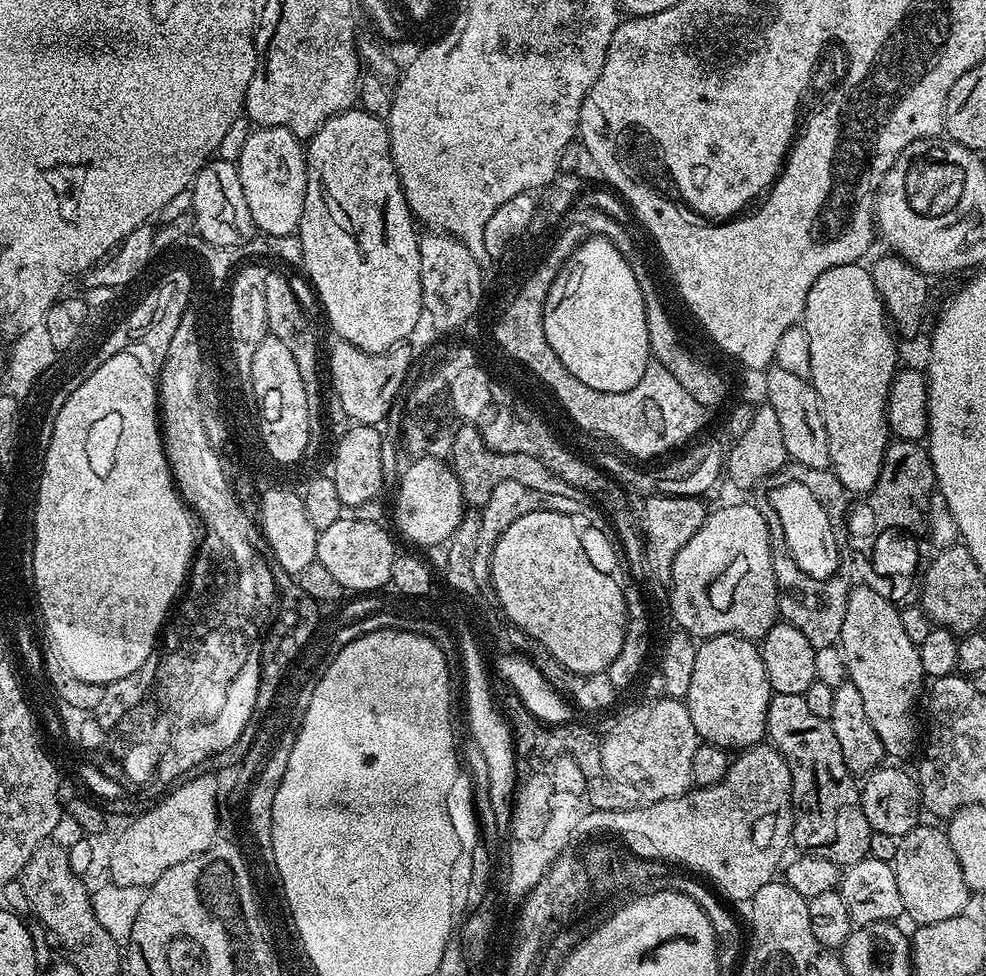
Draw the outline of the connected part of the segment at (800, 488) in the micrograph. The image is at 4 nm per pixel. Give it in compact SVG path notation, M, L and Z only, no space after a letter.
M788 483L770 494L771 504L784 528L787 546L798 566L815 580L827 580L833 577L842 563L841 547L834 538L834 532L822 508L822 504L812 491L802 484Z

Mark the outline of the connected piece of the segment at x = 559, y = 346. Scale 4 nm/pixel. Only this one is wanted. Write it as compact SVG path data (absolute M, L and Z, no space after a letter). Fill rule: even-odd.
M589 236L583 243L576 245L572 255L565 260L548 291L544 328L552 334L548 337L550 346L564 359L565 365L572 368L572 372L576 372L576 376L580 376L586 386L595 389L606 391L607 388L628 388L632 381L642 378L643 371L650 363L642 290L624 255L604 236ZM560 324L564 324L564 337L561 340L556 337Z

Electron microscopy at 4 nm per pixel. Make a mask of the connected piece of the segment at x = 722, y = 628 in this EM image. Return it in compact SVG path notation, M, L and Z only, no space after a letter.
M747 502L747 504L728 504L725 508L714 509L713 512L711 509L711 511L705 515L702 526L694 534L694 538L690 538L690 542L686 542L686 546L682 546L682 550L678 550L678 554L673 559L670 588L672 588L672 616L676 619L675 627L687 632L689 636L693 638L707 638L733 632L736 636L763 638L763 636L771 630L773 624L777 623L778 613L776 607L774 563L771 562L768 524L762 513L756 509L756 505L752 502Z

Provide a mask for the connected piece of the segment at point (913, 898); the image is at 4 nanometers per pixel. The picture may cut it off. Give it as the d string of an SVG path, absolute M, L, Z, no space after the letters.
M918 826L914 831L899 837L894 867L898 878L898 894L902 894L904 916L919 926L930 922L946 922L946 918L965 915L970 897L962 866L950 850L947 831Z

